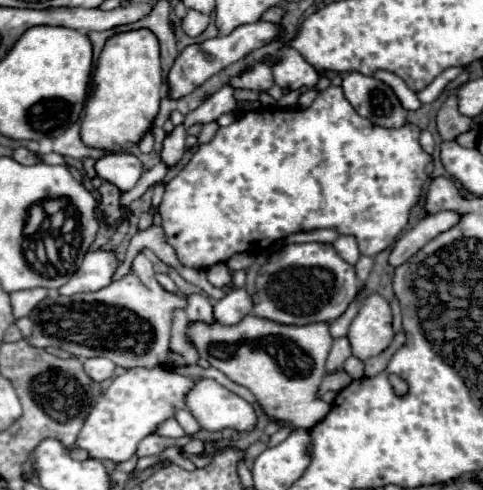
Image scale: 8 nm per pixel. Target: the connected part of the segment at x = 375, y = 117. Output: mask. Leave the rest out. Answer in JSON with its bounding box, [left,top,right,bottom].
[342,71,406,127]

